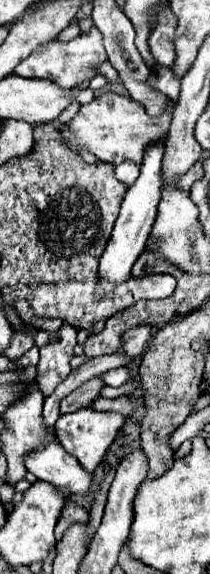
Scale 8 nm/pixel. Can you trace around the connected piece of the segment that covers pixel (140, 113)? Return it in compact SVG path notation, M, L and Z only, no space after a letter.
M104 92L102 96L94 98L90 104L80 106L78 116L68 124L72 130L70 132L62 130L62 136L68 142L68 146L72 146L72 150L78 152L80 148L86 148L100 162L110 162L112 166L118 166L124 160L142 164L146 148L166 140L172 122L172 110L174 110L174 100L168 100L168 106L160 116L148 116L146 108L140 102L128 96L118 96L114 92Z

